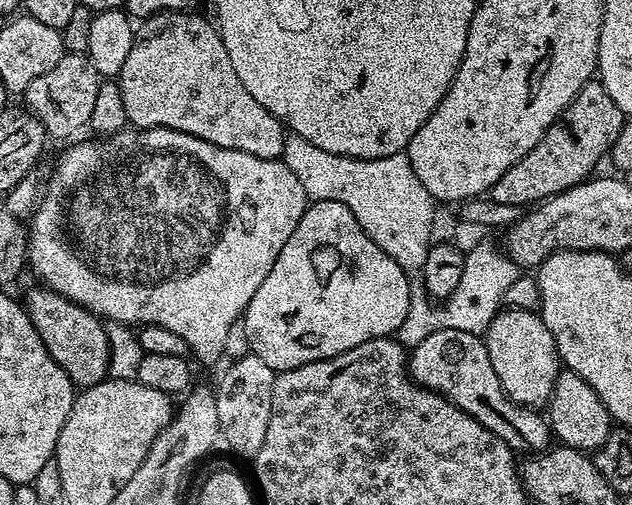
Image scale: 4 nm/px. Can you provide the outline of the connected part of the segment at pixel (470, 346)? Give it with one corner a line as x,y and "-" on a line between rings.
439,328
429,338
425,338
416,348
409,352
409,371
418,383
430,392
440,392
448,400
452,400
458,408
465,410
473,418
484,424
490,432
495,432
503,440
510,442
516,449
522,450
528,444
531,450
546,450
552,447
553,433
546,419
538,416
536,409
515,403
507,398
497,374
493,370
493,362
489,362
489,350
483,336
474,336
465,330
449,330

